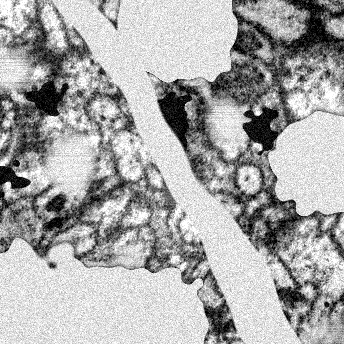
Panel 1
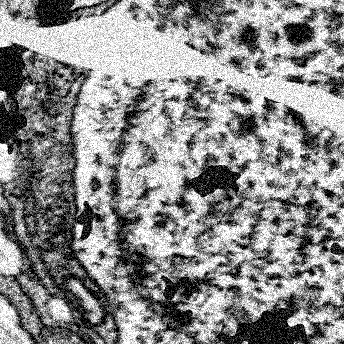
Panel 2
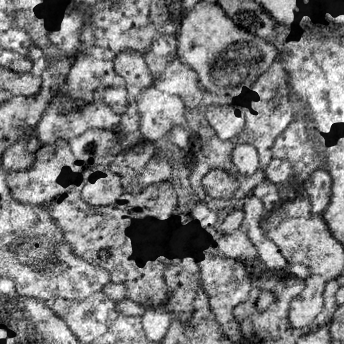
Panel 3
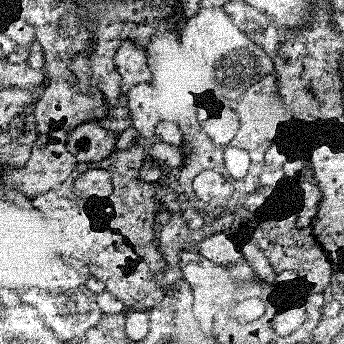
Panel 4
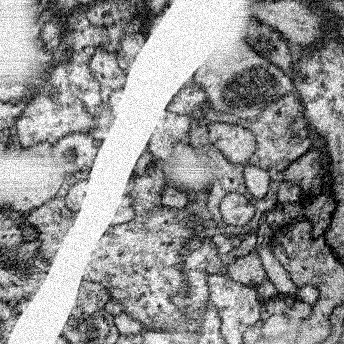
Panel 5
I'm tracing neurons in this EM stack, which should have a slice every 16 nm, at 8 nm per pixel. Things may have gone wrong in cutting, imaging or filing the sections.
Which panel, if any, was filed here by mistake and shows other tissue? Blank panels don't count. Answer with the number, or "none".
2

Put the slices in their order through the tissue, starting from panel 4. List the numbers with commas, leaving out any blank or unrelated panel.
4, 5, 1, 3

